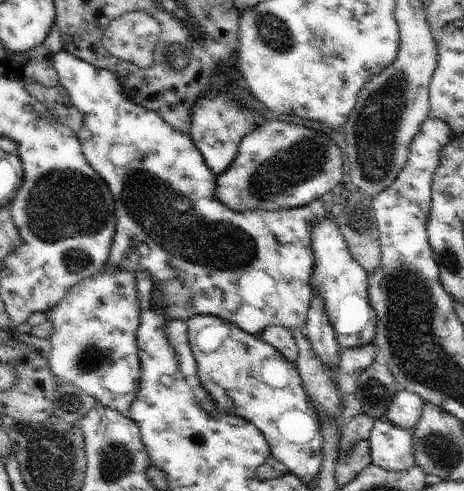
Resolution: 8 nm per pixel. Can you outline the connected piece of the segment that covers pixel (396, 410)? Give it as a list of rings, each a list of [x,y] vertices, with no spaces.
[[[406,389],[398,390],[382,420],[394,426],[400,426],[402,430],[413,429],[422,416],[424,404],[422,397],[418,394],[412,394]]]

